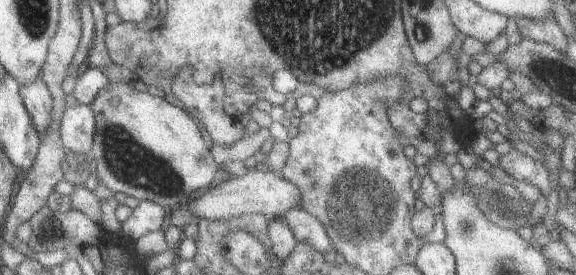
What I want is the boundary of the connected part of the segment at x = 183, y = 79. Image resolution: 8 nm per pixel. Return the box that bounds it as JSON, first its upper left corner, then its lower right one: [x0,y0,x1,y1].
[170,66,246,148]

